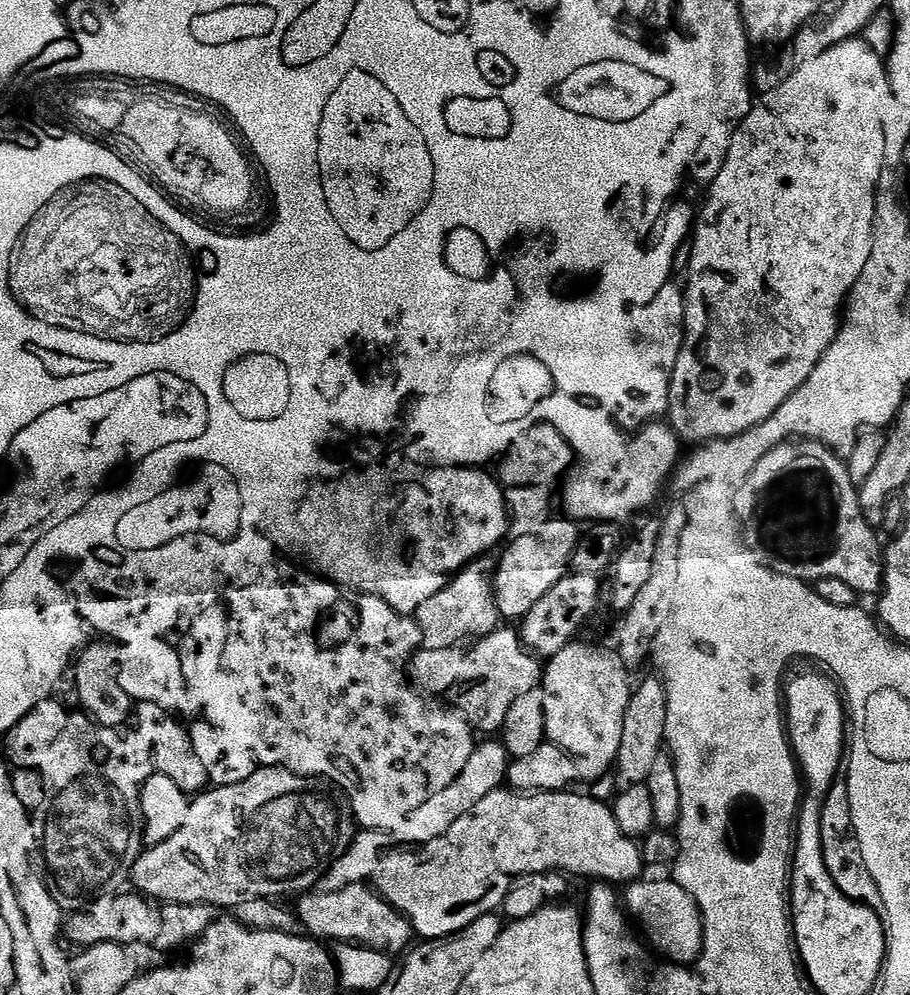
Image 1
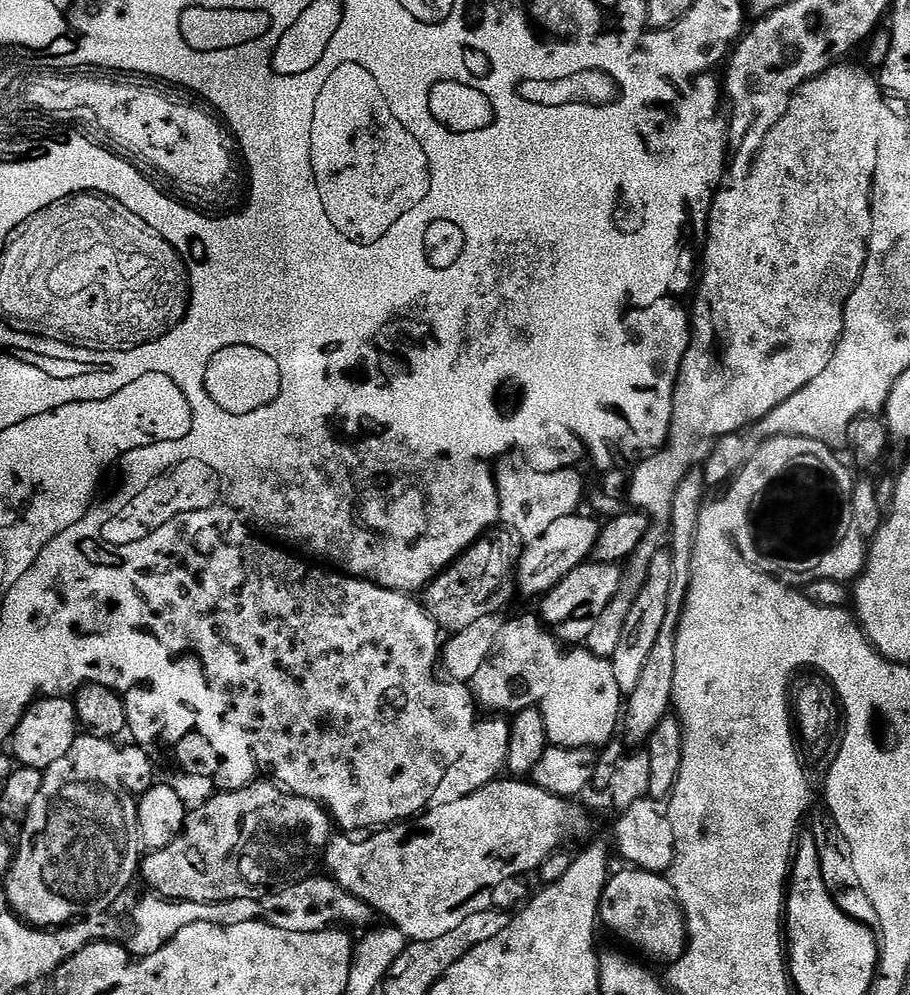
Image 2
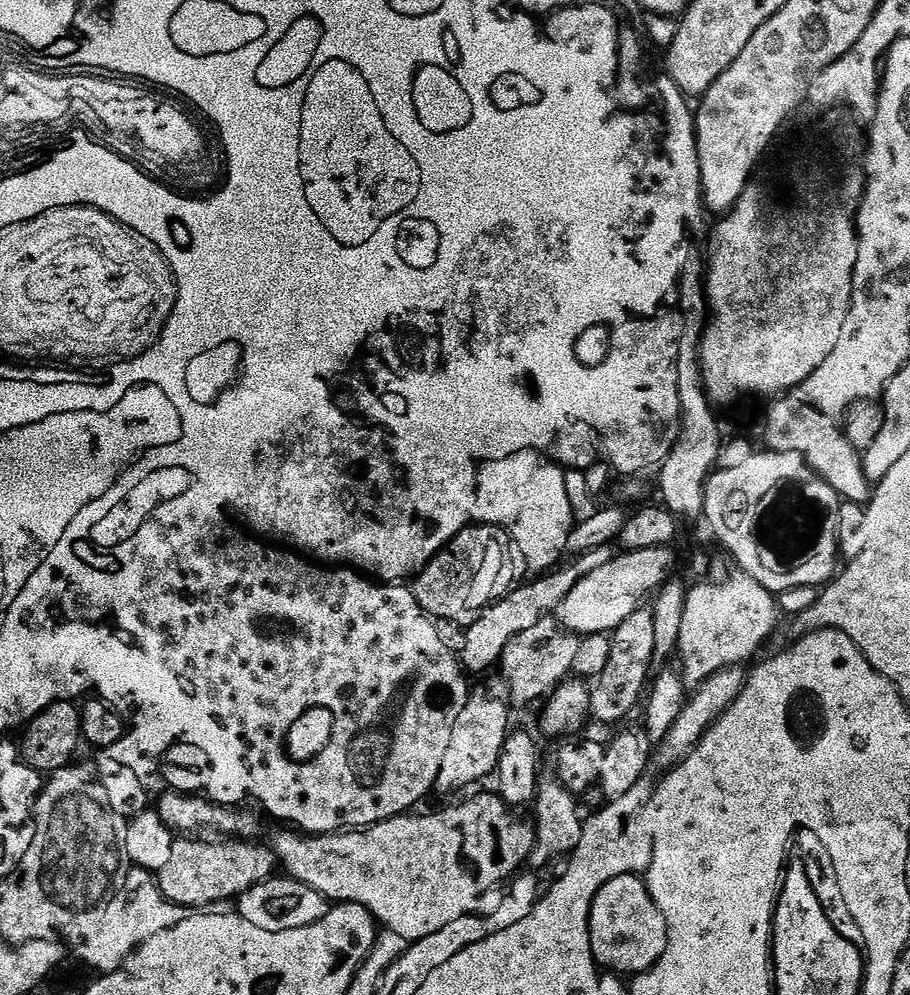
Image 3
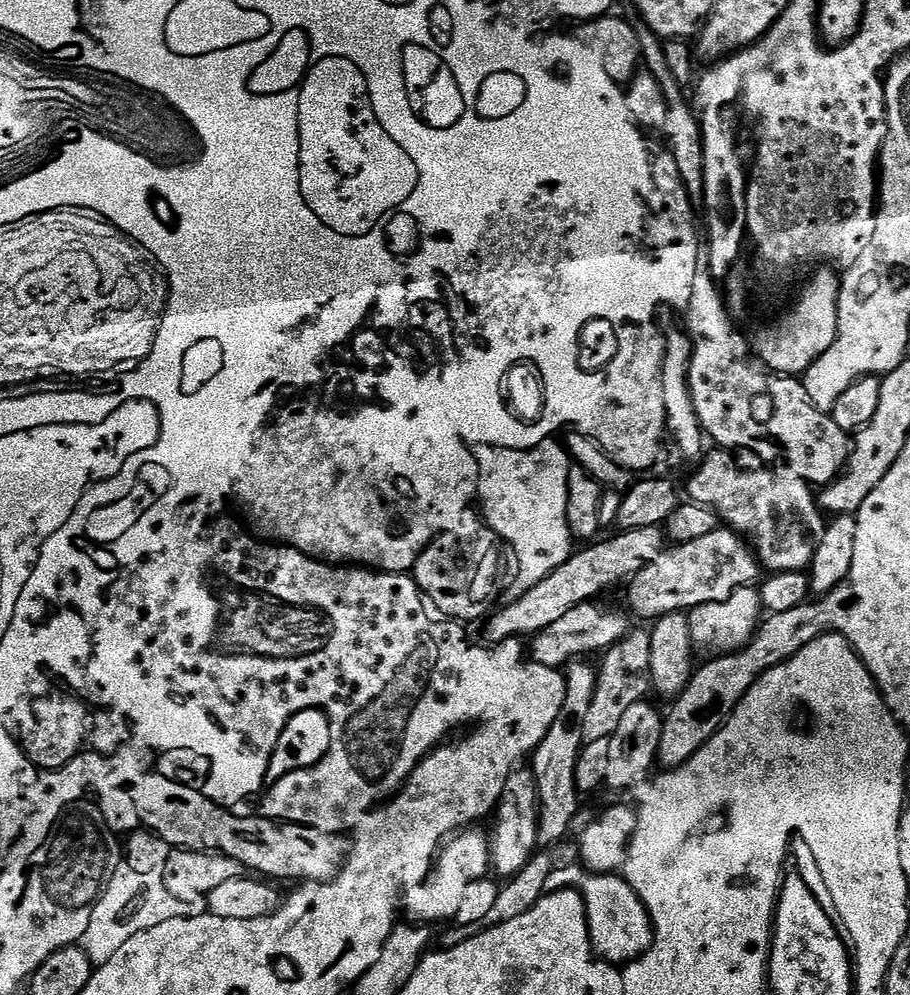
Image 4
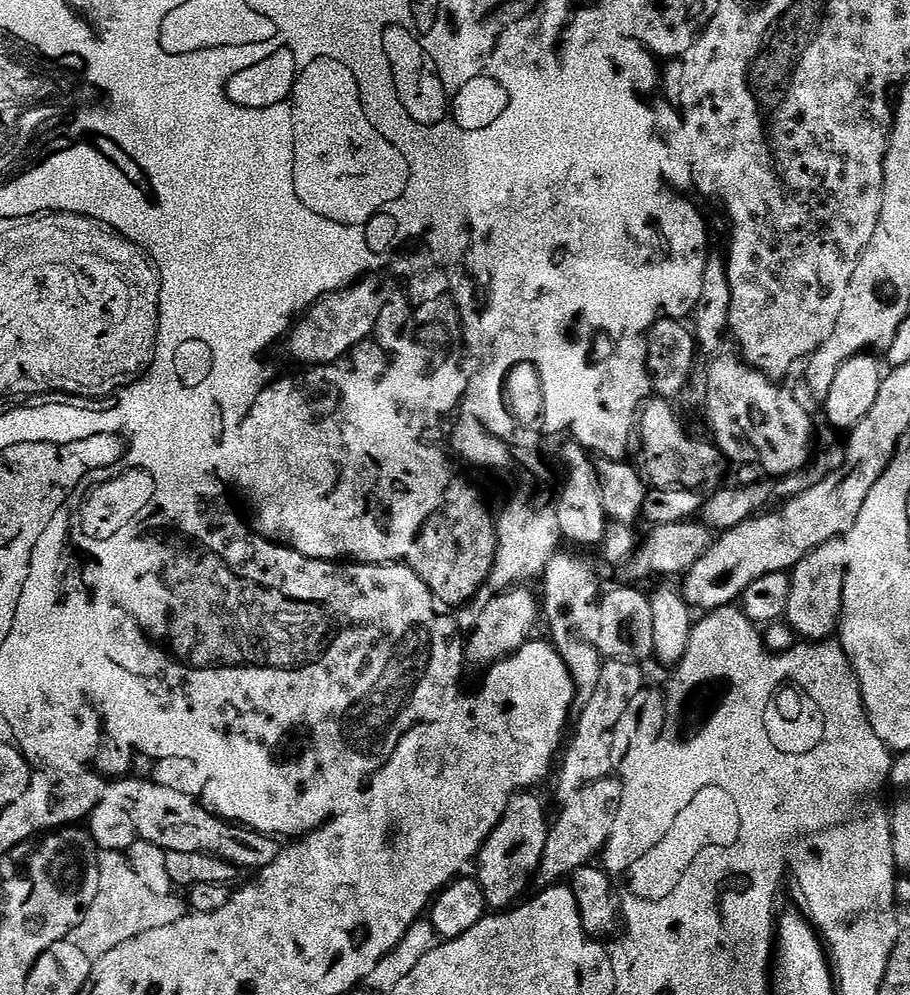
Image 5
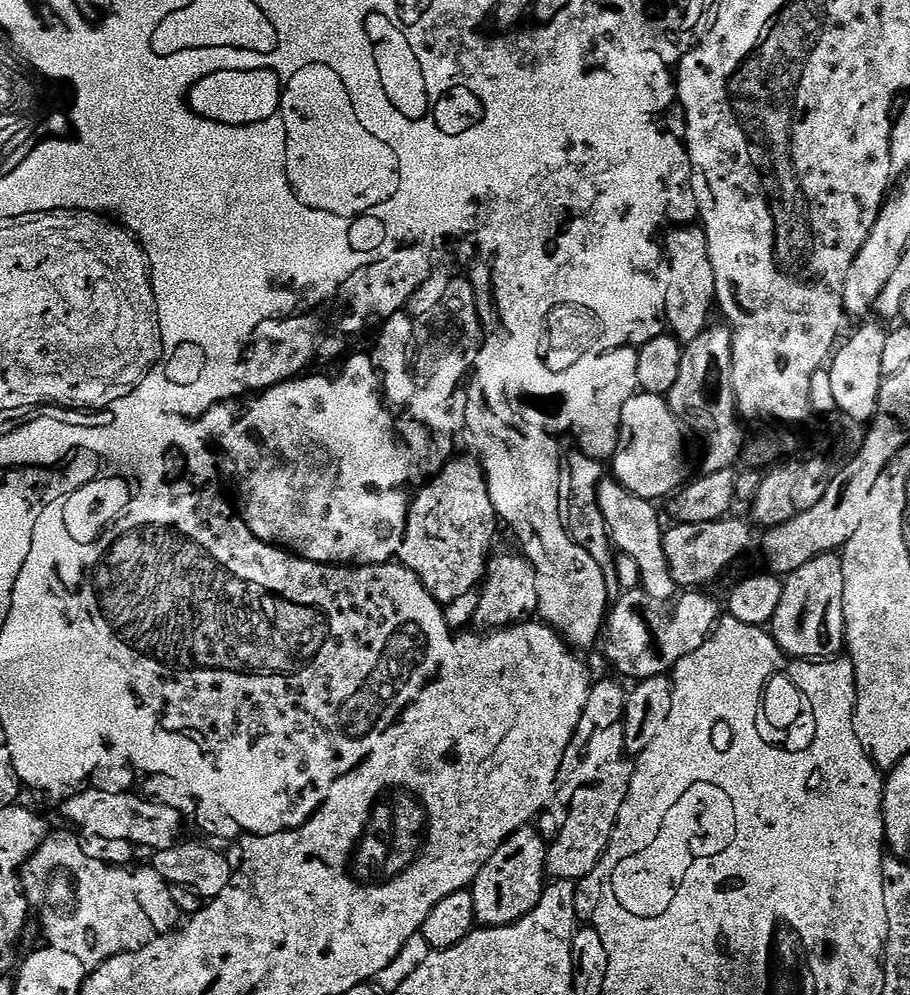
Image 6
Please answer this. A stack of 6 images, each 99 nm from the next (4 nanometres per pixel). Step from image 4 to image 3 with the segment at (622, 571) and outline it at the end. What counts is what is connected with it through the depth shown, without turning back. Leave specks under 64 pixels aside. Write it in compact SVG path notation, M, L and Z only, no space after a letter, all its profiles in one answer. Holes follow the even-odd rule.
M606 547L595 548L593 552L581 552L573 559L576 561L573 562L572 568L566 569L565 572L556 570L551 574L541 575L533 584L521 583L513 587L512 591L507 596L503 596L497 604L484 609L474 623L467 625L465 632L468 633L464 636L464 656L462 652L463 667L469 673L484 672L487 668L495 669L499 665L500 655L506 650L509 642L522 630L530 630L530 626L534 626L537 620L541 619L542 614L555 613L564 601L565 592L570 591L582 577L588 576L612 561L614 558L612 551L611 547Z

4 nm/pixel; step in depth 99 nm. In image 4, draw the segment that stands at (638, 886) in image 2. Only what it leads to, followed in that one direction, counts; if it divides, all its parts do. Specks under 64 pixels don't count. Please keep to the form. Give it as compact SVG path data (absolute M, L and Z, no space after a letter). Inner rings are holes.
M574 863L570 866L555 867L542 886L544 895L560 892L564 888L573 888L583 898L587 914L587 928L590 934L593 953L605 963L622 966L649 949L655 940L652 920L644 903L635 890L617 873L592 873L583 865Z

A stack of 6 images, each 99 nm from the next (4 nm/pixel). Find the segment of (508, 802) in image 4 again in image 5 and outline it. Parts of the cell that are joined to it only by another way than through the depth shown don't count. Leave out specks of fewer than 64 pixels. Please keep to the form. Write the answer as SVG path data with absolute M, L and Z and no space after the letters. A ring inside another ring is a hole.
M524 790L513 799L508 813L502 818L502 822L498 822L480 851L478 881L489 909L511 909L525 895L523 892L527 890L528 883L540 871L542 850L546 850L550 816L544 813L543 802L532 795L536 794Z

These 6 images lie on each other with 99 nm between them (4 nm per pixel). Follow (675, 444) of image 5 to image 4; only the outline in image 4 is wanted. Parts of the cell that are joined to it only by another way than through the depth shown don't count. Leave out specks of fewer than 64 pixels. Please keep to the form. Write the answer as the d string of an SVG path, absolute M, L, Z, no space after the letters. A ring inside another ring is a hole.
M709 451L699 461L700 469L688 480L689 497L697 504L707 504L727 527L743 536L769 573L804 572L811 565L826 527L813 489L787 470L740 472L730 466L727 451L712 451L716 452Z

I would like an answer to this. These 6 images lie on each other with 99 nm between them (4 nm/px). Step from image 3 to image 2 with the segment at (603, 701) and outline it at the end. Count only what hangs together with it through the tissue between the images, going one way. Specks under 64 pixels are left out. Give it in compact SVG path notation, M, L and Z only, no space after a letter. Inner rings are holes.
M663 548L660 549L658 554L654 554L654 558L651 559L647 570L647 578L644 580L639 593L635 596L634 605L631 606L630 612L626 616L626 623L622 626L620 641L611 658L615 682L617 682L621 693L629 694L639 681L640 673L664 623L671 581L671 554Z

